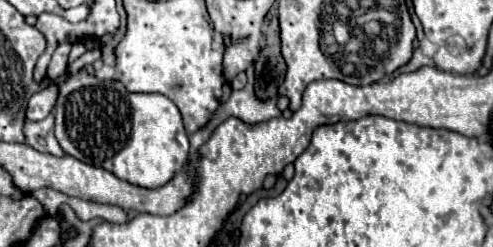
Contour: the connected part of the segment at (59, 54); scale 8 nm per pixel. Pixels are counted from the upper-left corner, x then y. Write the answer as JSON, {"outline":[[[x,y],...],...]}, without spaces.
{"outline":[[[61,43],[61,45],[55,49],[53,59],[51,59],[49,67],[47,67],[47,75],[49,75],[49,77],[57,77],[57,75],[61,75],[61,73],[65,71],[69,49],[71,49],[71,45],[69,45],[69,43]]]}

